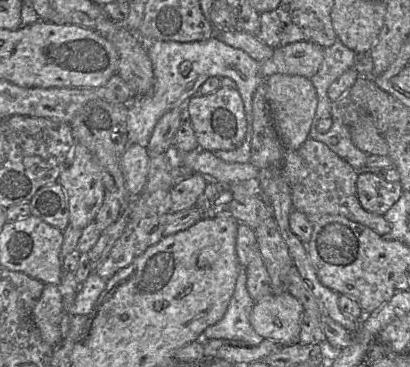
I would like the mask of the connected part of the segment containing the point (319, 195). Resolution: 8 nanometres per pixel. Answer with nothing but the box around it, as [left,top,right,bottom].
[291,138,391,236]

